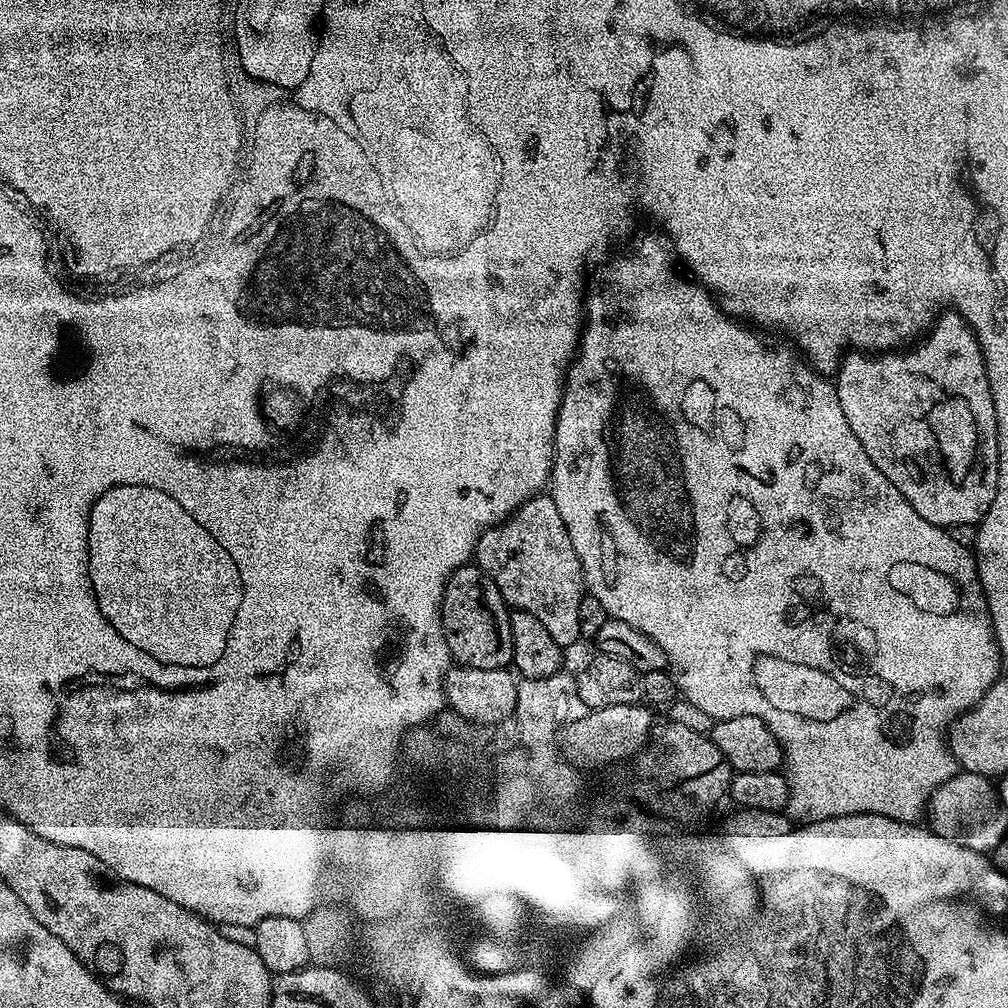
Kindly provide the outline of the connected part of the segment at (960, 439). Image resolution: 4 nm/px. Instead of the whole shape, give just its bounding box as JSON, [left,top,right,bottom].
[834,310,1000,529]

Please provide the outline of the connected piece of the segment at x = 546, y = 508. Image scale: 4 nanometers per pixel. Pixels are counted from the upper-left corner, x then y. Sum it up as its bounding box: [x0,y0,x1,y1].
[474,494,586,649]

